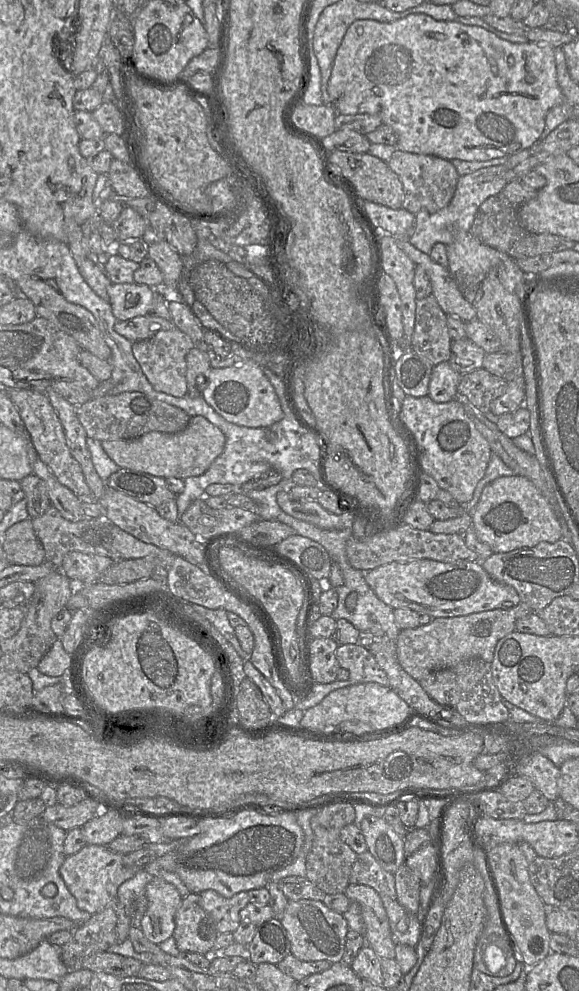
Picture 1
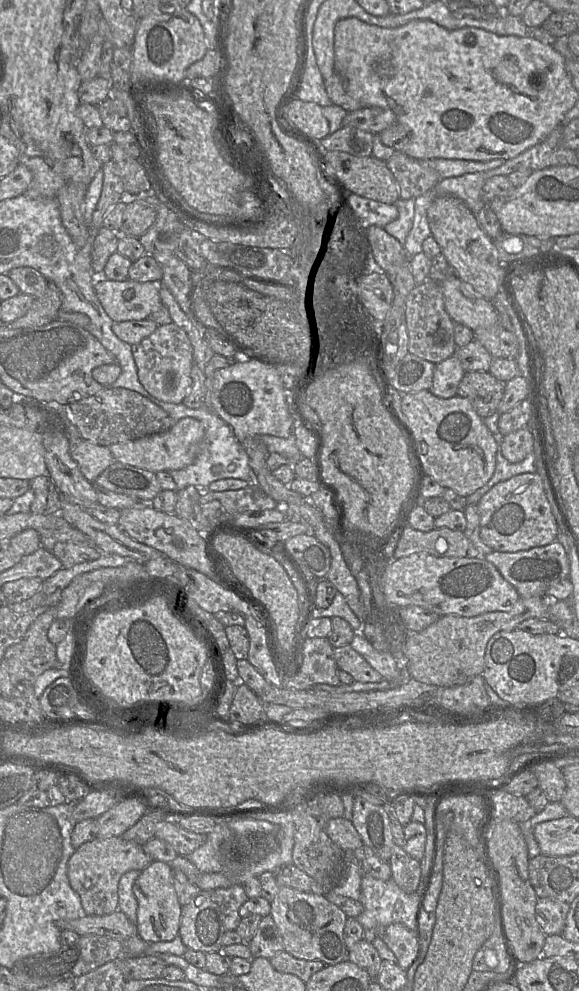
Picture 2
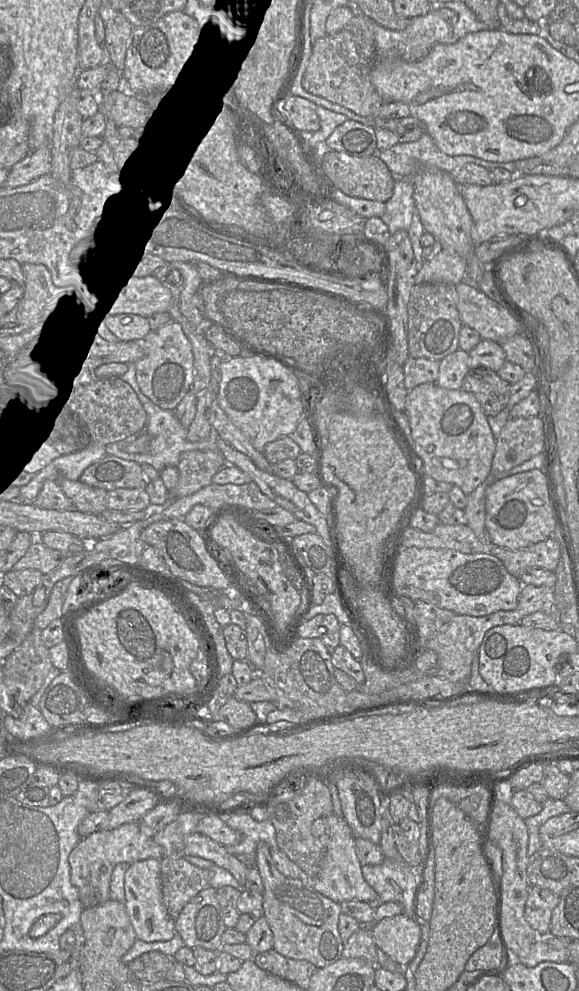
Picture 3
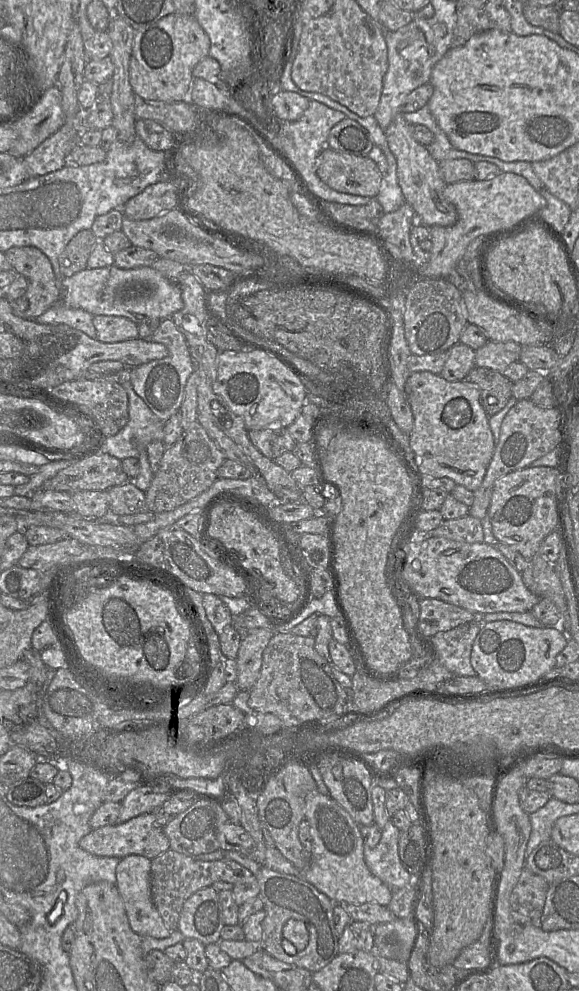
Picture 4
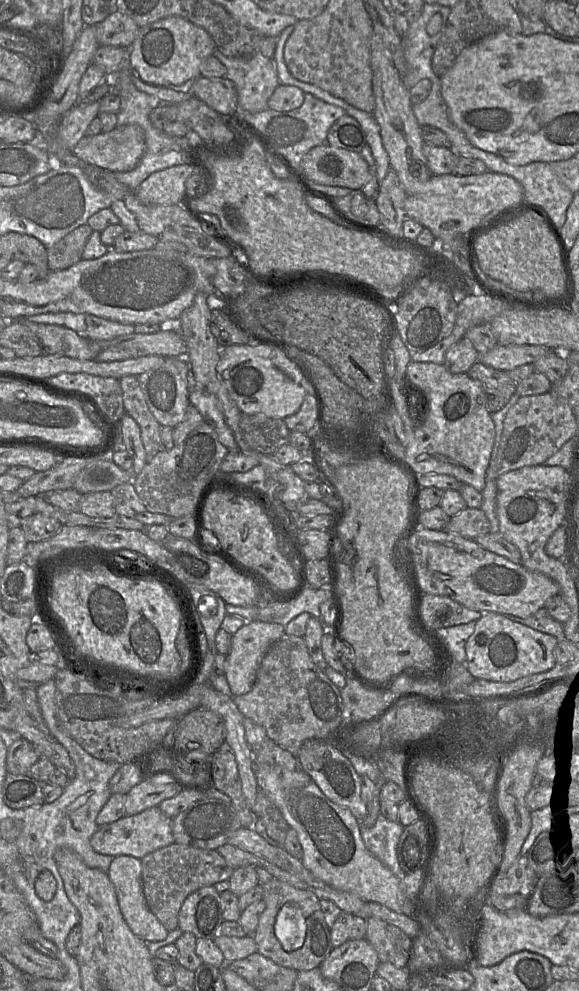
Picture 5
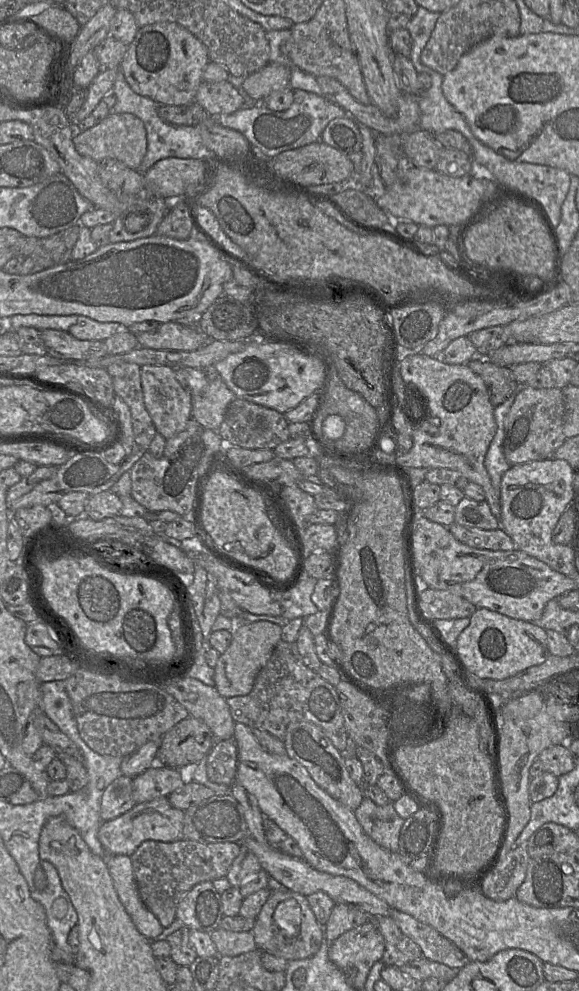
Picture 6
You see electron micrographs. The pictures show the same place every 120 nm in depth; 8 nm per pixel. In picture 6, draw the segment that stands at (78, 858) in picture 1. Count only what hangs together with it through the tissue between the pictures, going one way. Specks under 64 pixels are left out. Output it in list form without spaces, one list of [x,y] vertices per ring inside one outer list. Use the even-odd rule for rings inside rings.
[[[167,797],[136,804],[131,810],[100,824],[97,837],[107,855],[131,856],[147,840],[174,842],[183,840],[184,811],[173,807]]]

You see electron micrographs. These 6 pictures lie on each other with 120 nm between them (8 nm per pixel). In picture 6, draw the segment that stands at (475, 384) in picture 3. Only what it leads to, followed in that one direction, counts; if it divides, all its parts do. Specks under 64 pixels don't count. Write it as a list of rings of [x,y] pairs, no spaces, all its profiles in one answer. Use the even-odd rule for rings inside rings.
[[[478,353],[467,365],[484,381],[493,407],[504,403],[518,384],[509,367],[495,365],[488,358],[478,357]]]

